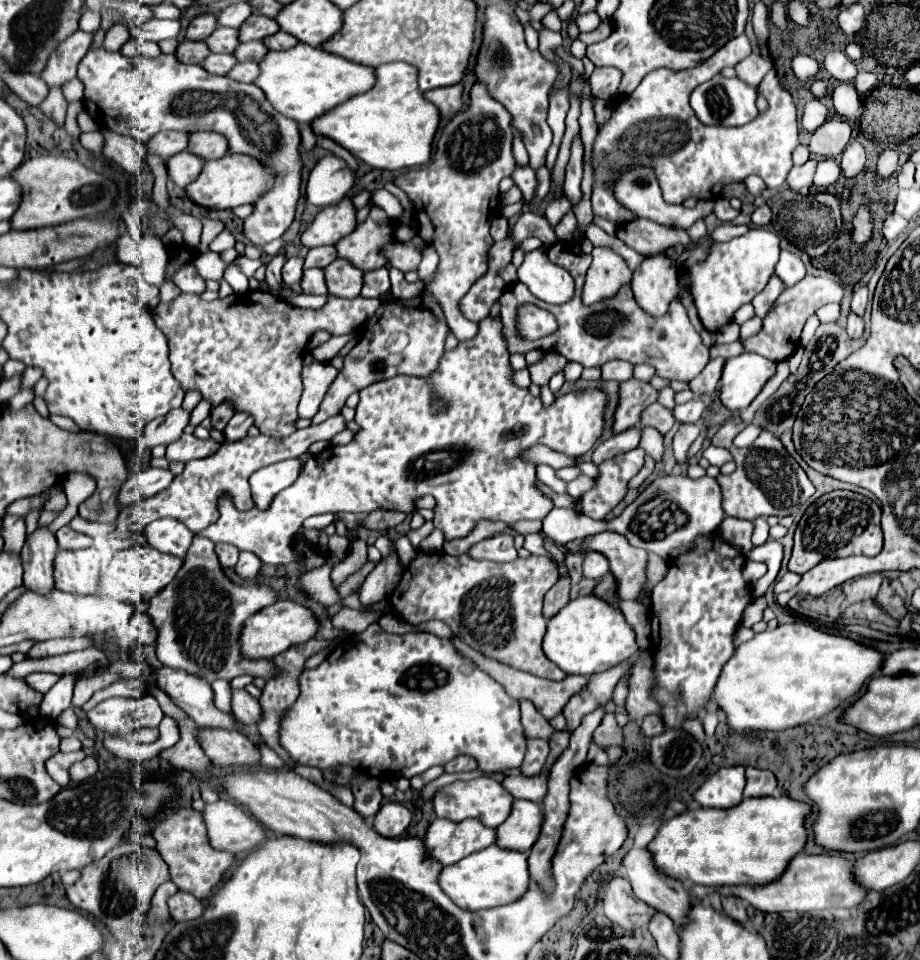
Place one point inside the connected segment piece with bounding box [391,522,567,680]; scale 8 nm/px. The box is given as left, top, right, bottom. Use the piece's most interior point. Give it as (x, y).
(495, 608)

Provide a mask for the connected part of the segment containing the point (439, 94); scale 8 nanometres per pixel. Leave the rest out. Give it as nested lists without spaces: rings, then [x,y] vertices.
[[[453,84],[453,86],[445,86],[445,88],[433,88],[429,92],[425,92],[425,100],[429,100],[431,104],[437,106],[441,120],[451,120],[451,116],[455,112],[459,112],[463,108],[463,86],[461,84]]]

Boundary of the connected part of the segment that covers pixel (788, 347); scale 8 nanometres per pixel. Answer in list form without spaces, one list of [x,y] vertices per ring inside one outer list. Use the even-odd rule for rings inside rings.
[[[805,276],[803,280],[799,280],[795,286],[785,288],[783,294],[777,298],[777,302],[773,304],[771,312],[767,314],[767,318],[763,320],[763,328],[759,334],[743,340],[745,350],[755,352],[755,354],[763,354],[769,360],[787,360],[799,346],[799,336],[801,330],[807,322],[807,318],[811,314],[817,312],[817,308],[821,308],[823,304],[829,302],[841,302],[843,300],[843,286],[829,280],[829,278],[817,278],[817,276]]]

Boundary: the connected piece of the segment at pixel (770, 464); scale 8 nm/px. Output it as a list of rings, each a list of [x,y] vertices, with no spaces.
[[[731,418],[727,420],[717,434],[713,436],[711,444],[713,446],[723,446],[727,448],[733,458],[735,458],[735,472],[719,476],[719,486],[723,490],[723,508],[725,514],[741,520],[753,520],[757,516],[791,516],[795,514],[803,502],[807,502],[815,494],[815,486],[807,478],[805,470],[797,466],[793,456],[785,450],[781,440],[767,430],[761,430],[761,434],[755,440],[755,448],[767,450],[767,452],[757,452],[757,450],[739,450],[733,446],[733,438],[745,428],[747,424],[741,418]]]

